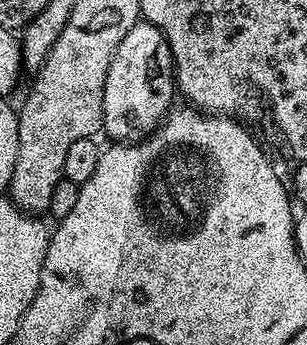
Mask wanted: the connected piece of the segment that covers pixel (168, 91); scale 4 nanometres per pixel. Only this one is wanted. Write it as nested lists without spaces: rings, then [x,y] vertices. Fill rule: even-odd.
[[[139,19],[132,27],[132,31],[128,31],[128,35],[124,35],[124,39],[120,39],[120,47],[116,47],[116,55],[112,55],[112,67],[108,67],[108,75],[104,79],[104,115],[102,116],[102,127],[105,136],[110,136],[109,140],[114,143],[141,141],[143,137],[153,133],[166,120],[166,114],[170,112],[172,106],[175,104],[174,97],[176,98],[174,60],[172,59],[172,51],[168,47],[168,39],[164,39],[164,35],[159,29],[152,27],[152,23]]]

